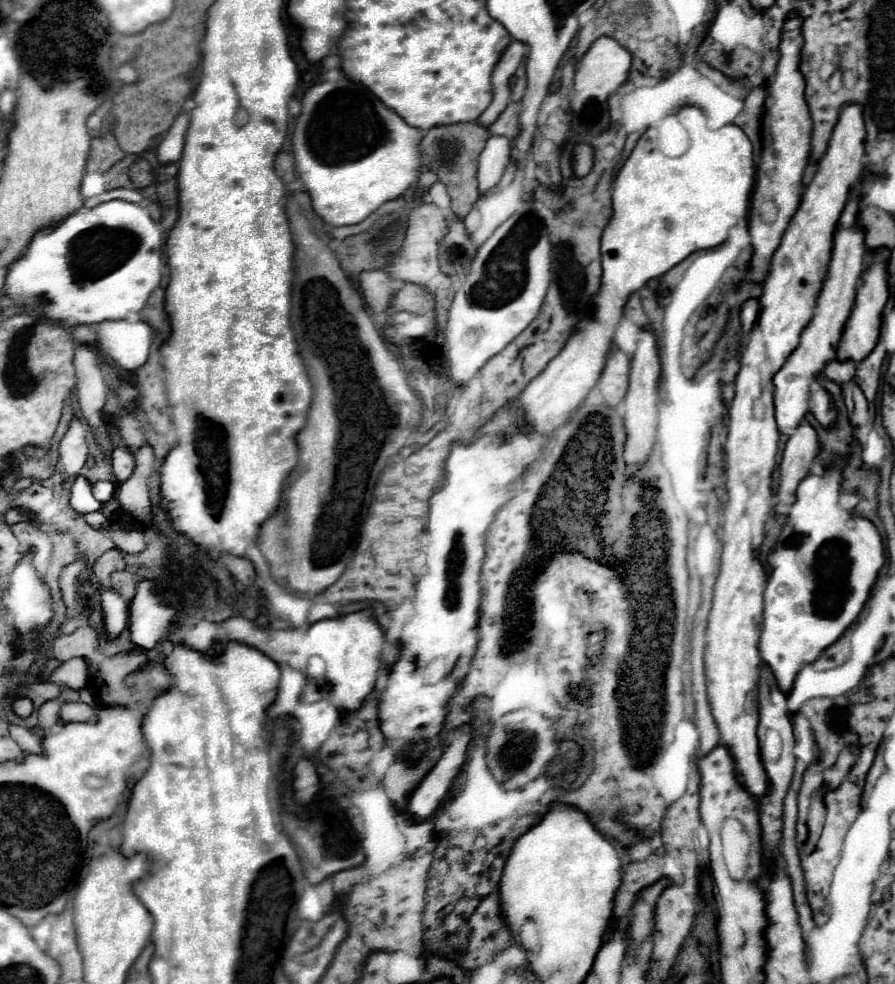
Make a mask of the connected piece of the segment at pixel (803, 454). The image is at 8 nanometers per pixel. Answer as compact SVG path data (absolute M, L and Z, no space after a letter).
M801 423L789 437L781 461L781 483L777 489L777 499L791 505L795 501L795 485L809 473L811 463L817 455L817 433L811 425Z

